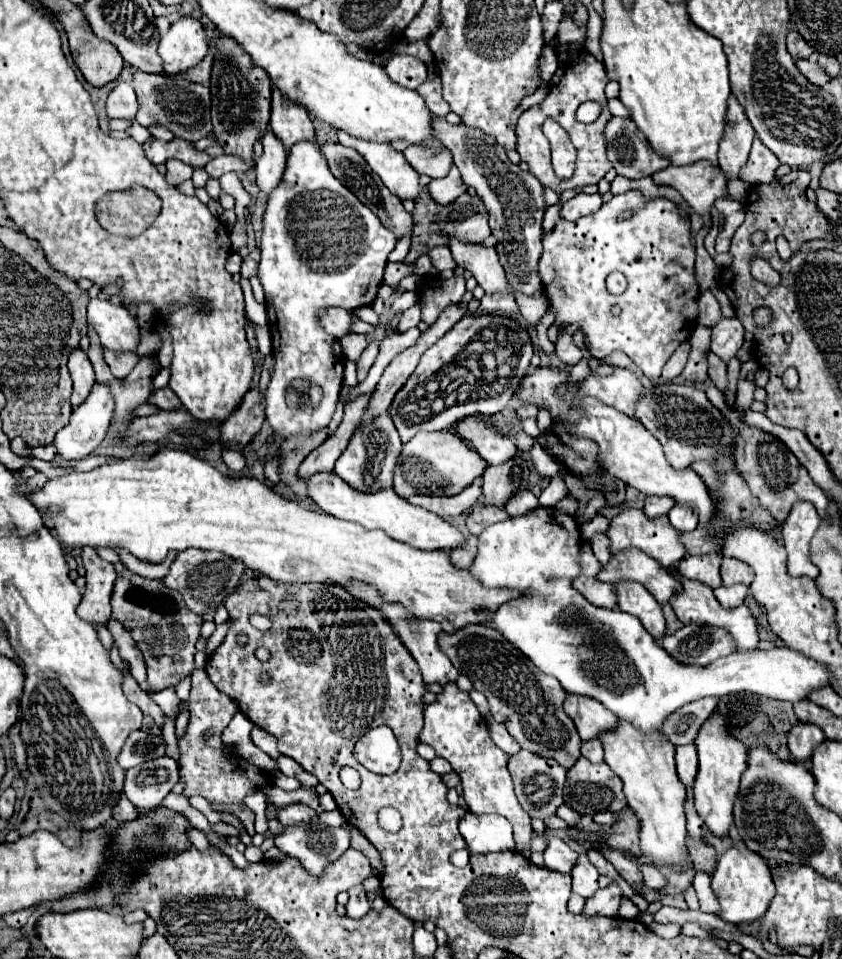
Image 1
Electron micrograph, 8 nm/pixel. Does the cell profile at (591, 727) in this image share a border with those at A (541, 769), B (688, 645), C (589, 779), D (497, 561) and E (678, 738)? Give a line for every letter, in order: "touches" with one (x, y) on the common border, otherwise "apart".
A: apart
B: apart
C: apart
D: touches (598, 701)
E: apart

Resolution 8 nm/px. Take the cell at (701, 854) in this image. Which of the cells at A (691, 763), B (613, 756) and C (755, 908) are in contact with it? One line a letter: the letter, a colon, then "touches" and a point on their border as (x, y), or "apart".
A: apart
B: touches (689, 854)
C: touches (715, 865)

